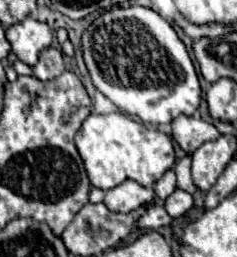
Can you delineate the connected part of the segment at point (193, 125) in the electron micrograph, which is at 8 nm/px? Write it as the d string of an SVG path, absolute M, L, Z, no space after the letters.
M184 116L172 120L172 138L182 146L186 154L192 154L198 146L202 146L208 140L216 140L220 132L210 124L204 122L198 116Z

